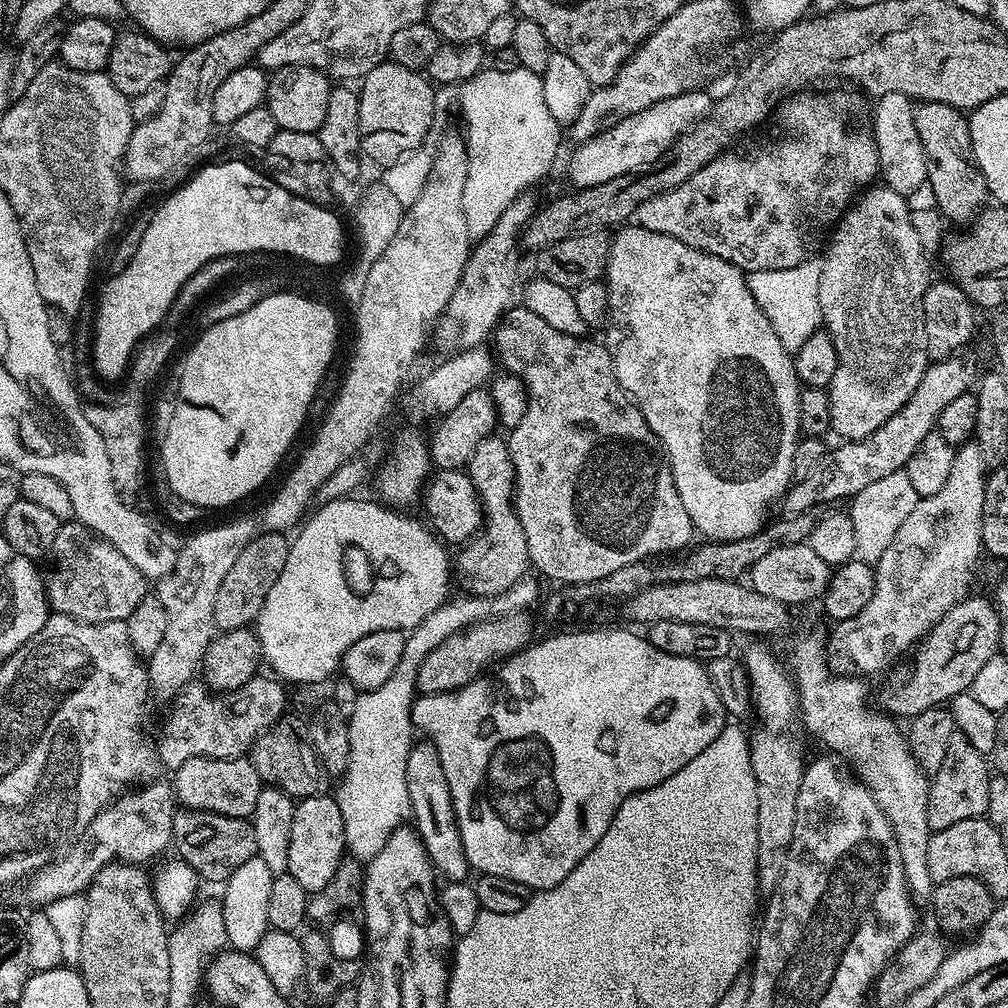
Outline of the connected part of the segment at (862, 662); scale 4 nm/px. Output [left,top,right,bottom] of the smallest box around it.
[827,442,986,674]

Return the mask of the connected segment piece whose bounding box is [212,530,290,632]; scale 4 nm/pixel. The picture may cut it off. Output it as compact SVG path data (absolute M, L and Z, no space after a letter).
M260 530L245 546L242 554L234 558L234 566L230 566L226 578L222 578L222 586L218 586L218 594L214 594L212 623L220 632L246 628L255 621L266 594L270 594L270 586L274 586L278 574L282 574L282 566L286 566L289 543L289 537L283 532Z

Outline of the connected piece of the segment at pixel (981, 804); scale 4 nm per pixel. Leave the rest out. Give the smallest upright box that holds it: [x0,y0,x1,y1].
[928,732,990,832]

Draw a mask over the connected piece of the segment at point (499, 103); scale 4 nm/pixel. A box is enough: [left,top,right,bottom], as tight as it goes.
[458,67,562,238]

